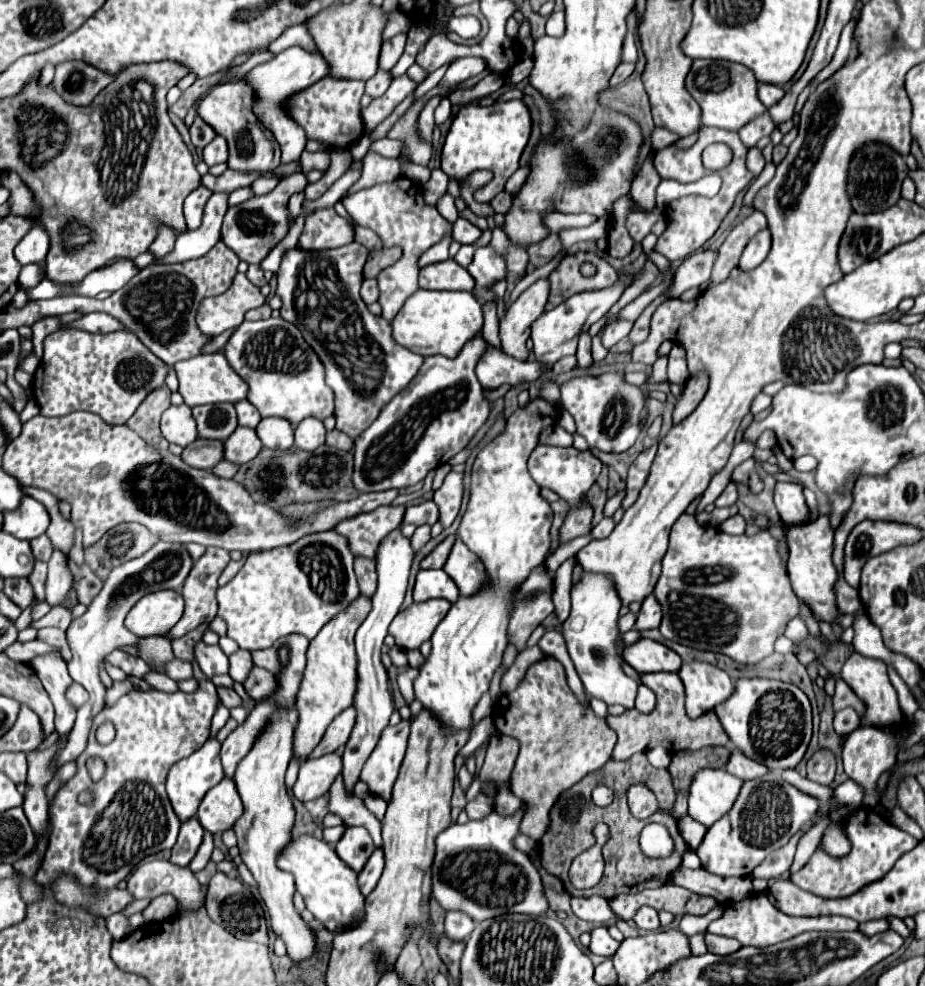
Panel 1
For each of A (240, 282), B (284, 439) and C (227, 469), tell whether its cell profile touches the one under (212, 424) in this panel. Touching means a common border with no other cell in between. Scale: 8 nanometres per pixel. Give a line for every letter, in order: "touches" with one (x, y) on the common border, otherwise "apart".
A: apart
B: apart
C: apart

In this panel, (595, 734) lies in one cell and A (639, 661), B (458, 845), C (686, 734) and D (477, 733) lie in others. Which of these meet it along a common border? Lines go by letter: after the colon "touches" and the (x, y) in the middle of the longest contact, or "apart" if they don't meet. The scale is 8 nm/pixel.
A: apart
B: touches (523, 815)
C: touches (614, 733)
D: touches (494, 722)

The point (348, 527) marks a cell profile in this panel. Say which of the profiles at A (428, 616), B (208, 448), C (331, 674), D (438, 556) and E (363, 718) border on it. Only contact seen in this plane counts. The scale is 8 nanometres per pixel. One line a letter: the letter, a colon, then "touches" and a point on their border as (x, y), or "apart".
A: apart
B: apart
C: apart
D: apart
E: touches (382, 540)

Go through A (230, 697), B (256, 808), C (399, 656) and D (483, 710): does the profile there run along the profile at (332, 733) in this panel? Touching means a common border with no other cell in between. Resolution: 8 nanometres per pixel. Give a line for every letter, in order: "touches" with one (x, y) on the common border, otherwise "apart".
A: apart
B: apart
C: apart
D: apart

